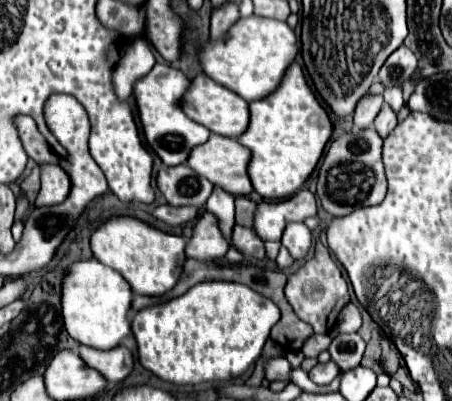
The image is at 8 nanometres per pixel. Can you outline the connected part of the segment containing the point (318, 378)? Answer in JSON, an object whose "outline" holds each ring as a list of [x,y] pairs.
{"outline":[[[327,361],[327,363],[317,363],[311,371],[309,371],[309,377],[313,383],[317,385],[329,385],[337,375],[341,373],[339,365],[335,361]]]}

